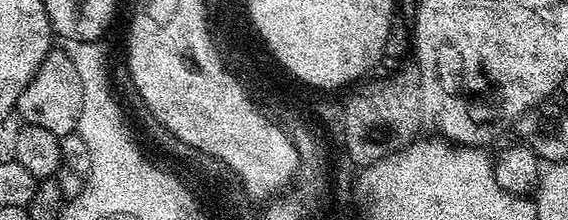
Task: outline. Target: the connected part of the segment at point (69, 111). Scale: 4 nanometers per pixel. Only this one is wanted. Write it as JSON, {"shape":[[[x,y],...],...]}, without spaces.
{"shape":[[[51,50],[36,70],[32,82],[24,86],[24,94],[20,94],[16,112],[23,116],[21,119],[25,123],[40,126],[43,130],[52,130],[52,134],[61,138],[71,135],[77,129],[83,106],[84,86],[76,71],[73,55],[69,51]]]}

